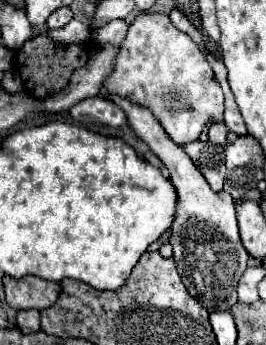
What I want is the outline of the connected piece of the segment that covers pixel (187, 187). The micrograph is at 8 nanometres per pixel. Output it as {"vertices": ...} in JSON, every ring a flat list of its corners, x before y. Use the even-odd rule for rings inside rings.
{"vertices":[[106,95,106,97,122,107,134,133,150,147,150,151,166,165,166,169,170,169,170,181,178,191,178,209,176,209,176,219,172,223,170,243,174,247,174,259,182,283,186,285,188,293,210,313,230,311,230,307,236,305,238,301,236,285,240,275,246,271,246,261,250,257,244,245,240,243,232,195,226,191,214,193,210,189,204,175,196,169,196,165,182,151,182,147,176,145,164,133,164,129,150,113,150,109,134,105,116,95]]}

